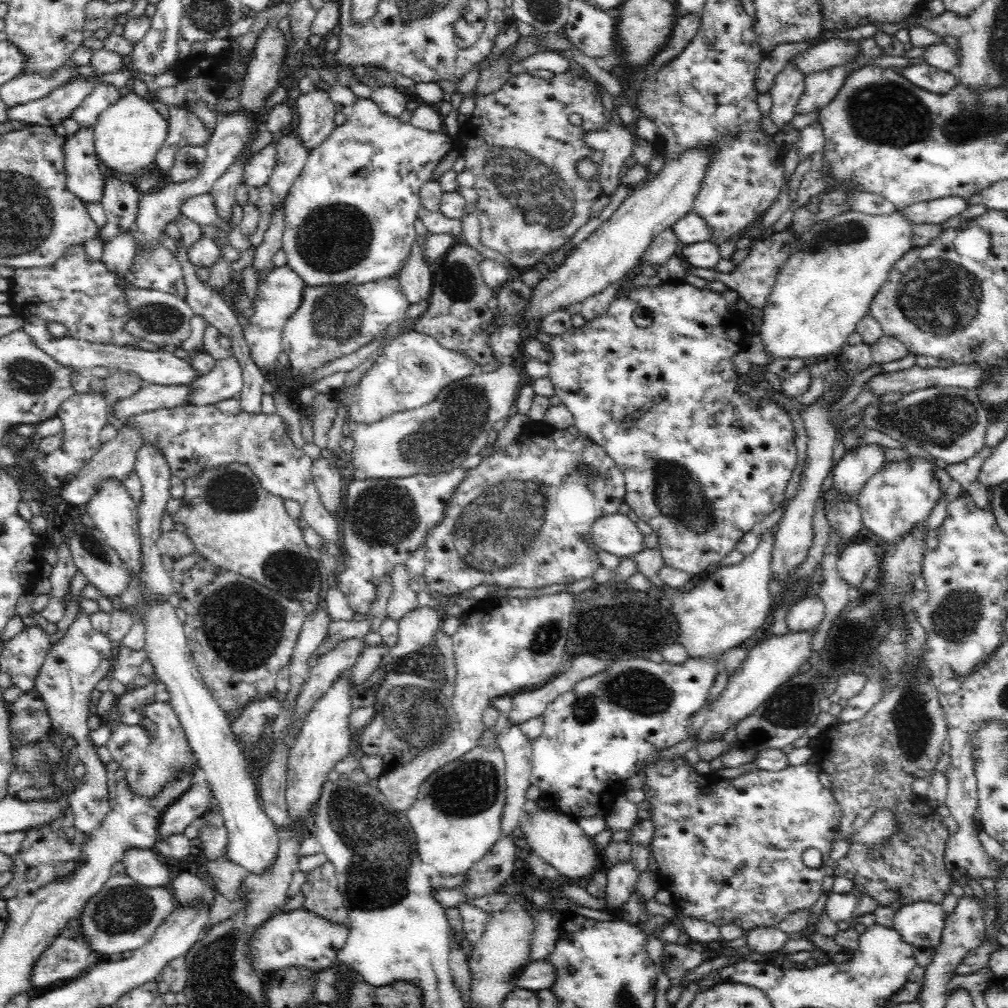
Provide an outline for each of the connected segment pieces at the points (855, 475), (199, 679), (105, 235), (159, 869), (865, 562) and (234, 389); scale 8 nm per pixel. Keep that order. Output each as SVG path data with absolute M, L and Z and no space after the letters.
M858 444L852 448L846 448L843 458L836 464L834 468L833 486L839 494L856 494L863 489L863 486L872 478L876 476L882 466L886 464L886 453L879 444Z
M166 602L146 606L142 608L142 613L146 627L144 651L153 664L155 675L167 686L170 693L169 704L178 715L189 745L198 759L200 768L206 774L206 780L212 789L227 831L228 858L232 863L242 866L248 874L262 876L278 859L280 837L258 802L258 786L246 771L244 753L236 745L234 735L230 733L230 720L214 700L211 690L205 685L203 676L193 661L175 609Z
M109 171L105 173L104 181L100 203L105 222L94 234L94 239L98 239L102 246L117 234L124 233L135 222L139 194L130 179L118 177Z
M128 848L121 858L126 875L147 888L164 887L169 883L169 872L164 860L153 849Z
M850 542L837 558L837 571L849 587L859 588L866 572L877 565L877 555L865 543Z
M228 358L228 360L220 360L215 362L212 372L204 376L199 376L193 382L190 382L189 400L185 406L198 408L198 406L214 406L222 400L234 399L234 396L243 390L243 373L236 361L236 358Z

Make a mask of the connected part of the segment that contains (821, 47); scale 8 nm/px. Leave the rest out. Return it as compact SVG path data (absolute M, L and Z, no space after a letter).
M831 39L808 48L803 54L798 54L790 61L793 61L796 68L807 75L810 72L820 72L832 66L840 66L852 60L858 52L861 53L857 42Z

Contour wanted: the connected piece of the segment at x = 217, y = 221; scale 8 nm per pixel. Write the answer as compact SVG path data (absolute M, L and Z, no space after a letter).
M209 192L188 200L188 202L181 206L181 213L185 214L196 224L214 226L227 234L234 228L234 223L230 218L224 220L219 216L216 203Z

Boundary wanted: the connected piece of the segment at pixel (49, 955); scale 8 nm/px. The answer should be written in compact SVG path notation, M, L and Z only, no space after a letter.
M65 935L56 936L32 964L30 988L48 987L56 980L73 979L84 975L101 962L91 948Z

